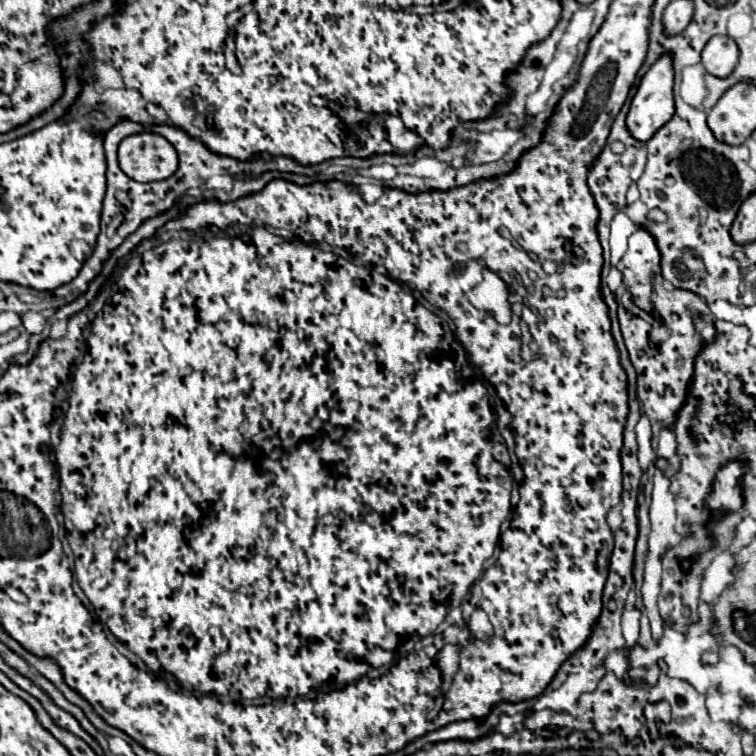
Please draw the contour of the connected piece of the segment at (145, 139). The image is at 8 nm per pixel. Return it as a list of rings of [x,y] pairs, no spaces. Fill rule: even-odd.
[[[156,133],[126,137],[118,149],[118,161],[130,179],[142,183],[162,181],[178,171],[176,149]]]

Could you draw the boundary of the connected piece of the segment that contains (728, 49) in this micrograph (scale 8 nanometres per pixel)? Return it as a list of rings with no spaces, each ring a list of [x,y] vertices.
[[[718,35],[706,43],[702,51],[702,65],[710,75],[726,77],[732,73],[736,63],[738,63],[738,45],[730,37]]]

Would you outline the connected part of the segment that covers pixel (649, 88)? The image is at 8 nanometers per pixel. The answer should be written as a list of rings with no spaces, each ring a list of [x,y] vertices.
[[[668,51],[664,53],[650,69],[648,73],[642,77],[636,95],[632,97],[630,103],[630,111],[628,111],[628,131],[632,133],[634,139],[638,141],[648,141],[662,125],[666,125],[672,115],[674,115],[674,93],[672,93],[672,85],[674,85],[674,69],[672,69],[672,59],[674,55]]]

